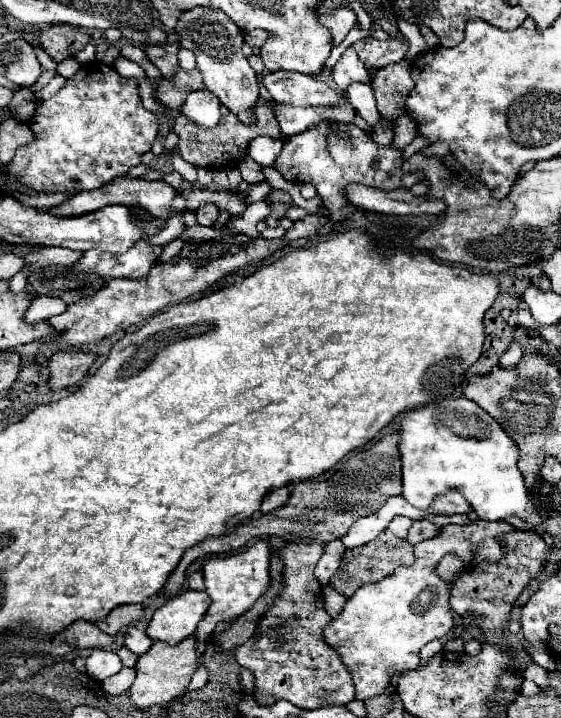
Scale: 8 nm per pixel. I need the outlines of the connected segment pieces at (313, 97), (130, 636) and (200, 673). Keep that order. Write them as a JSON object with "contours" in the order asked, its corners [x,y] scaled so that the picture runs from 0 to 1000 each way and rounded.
{"contours":[[[[478,100],[467,106],[471,120],[492,142],[506,142],[517,148],[592,148],[606,136],[617,139],[610,128],[599,128],[581,114],[570,114],[556,106],[535,100]]],[[[232,872],[232,875],[225,877],[221,900],[225,900],[228,905],[235,905],[239,911],[246,911],[246,914],[250,914],[253,908],[264,908],[271,897],[275,897],[275,891],[267,891],[267,889],[260,886],[260,880],[253,880],[253,877],[239,875],[239,872]]],[[[357,925],[357,928],[353,928],[353,933],[349,933],[349,939],[342,942],[342,947],[339,947],[339,953],[335,953],[335,958],[332,958],[332,961],[353,961],[353,958],[360,958],[367,950],[371,950],[367,933],[364,933],[364,928]]]]}

